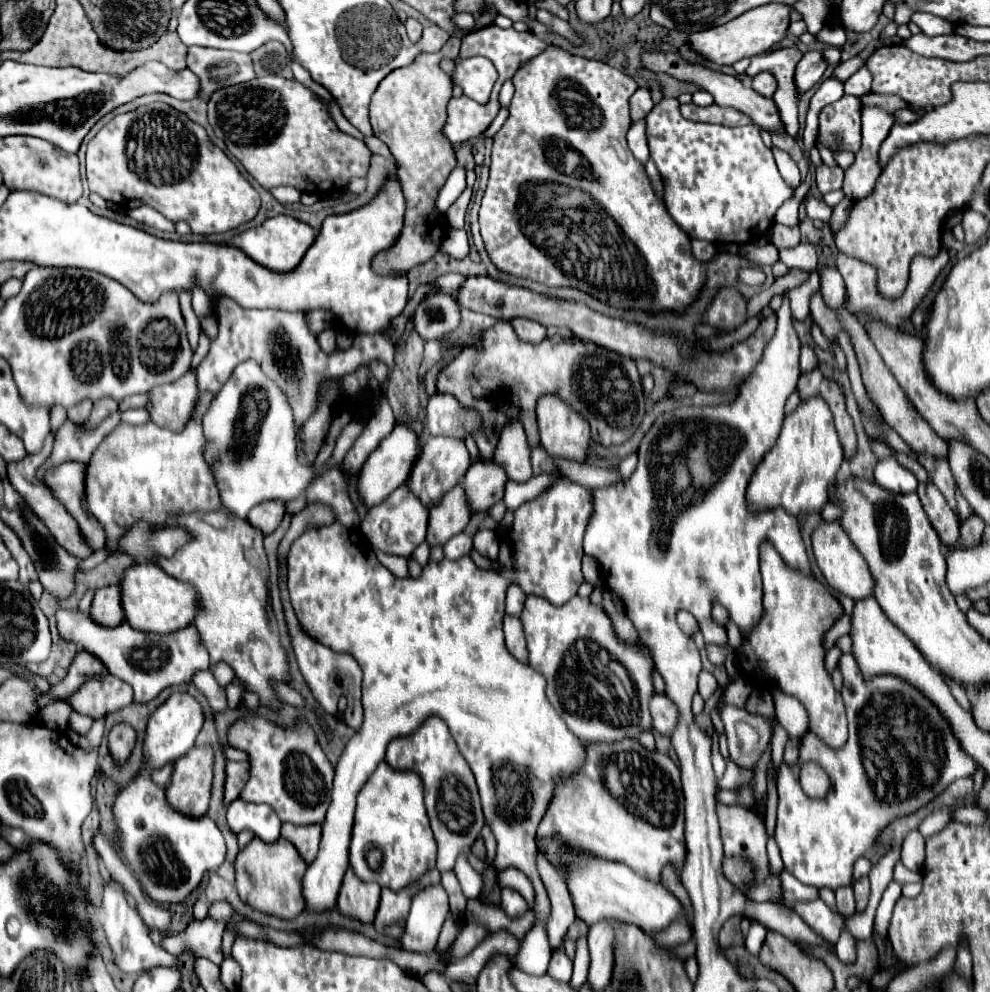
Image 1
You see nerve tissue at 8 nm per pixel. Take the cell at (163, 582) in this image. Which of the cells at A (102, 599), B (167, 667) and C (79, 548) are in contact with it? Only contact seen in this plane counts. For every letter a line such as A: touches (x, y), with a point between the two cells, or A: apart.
A: touches (121, 601)
B: touches (155, 633)
C: apart

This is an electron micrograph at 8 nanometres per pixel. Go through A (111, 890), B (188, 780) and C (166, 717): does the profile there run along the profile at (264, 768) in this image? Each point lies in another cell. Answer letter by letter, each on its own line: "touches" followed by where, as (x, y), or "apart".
A: apart
B: apart
C: apart

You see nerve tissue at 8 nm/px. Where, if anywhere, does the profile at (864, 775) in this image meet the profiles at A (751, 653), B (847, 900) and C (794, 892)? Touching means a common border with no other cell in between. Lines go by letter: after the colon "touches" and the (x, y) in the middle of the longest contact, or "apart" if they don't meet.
A: touches (846, 727)
B: touches (842, 886)
C: touches (800, 880)

